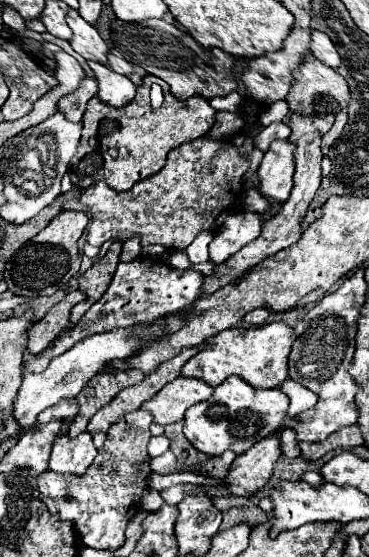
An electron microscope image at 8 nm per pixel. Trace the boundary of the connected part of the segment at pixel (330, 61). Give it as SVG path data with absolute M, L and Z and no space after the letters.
M312 31L310 51L312 51L312 55L314 55L318 61L330 65L332 69L336 69L336 67L342 63L342 59L340 59L336 47L332 45L330 37L328 37L326 33L322 33L322 31Z

